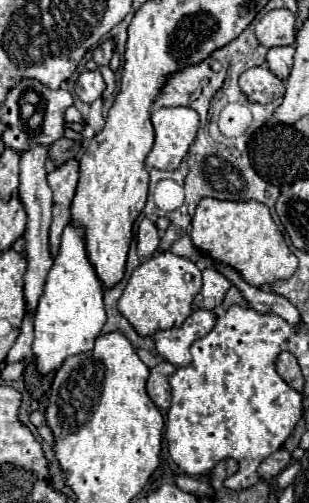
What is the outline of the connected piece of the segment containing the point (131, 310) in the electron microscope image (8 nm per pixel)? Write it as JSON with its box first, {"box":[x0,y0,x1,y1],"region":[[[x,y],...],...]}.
{"box":[118,251,202,335],"region":[[[170,251],[158,253],[138,265],[134,273],[130,275],[130,281],[118,301],[118,311],[132,323],[138,335],[154,335],[162,329],[182,327],[186,317],[192,313],[192,299],[202,287],[202,273],[200,269],[178,255],[172,255]]]}

